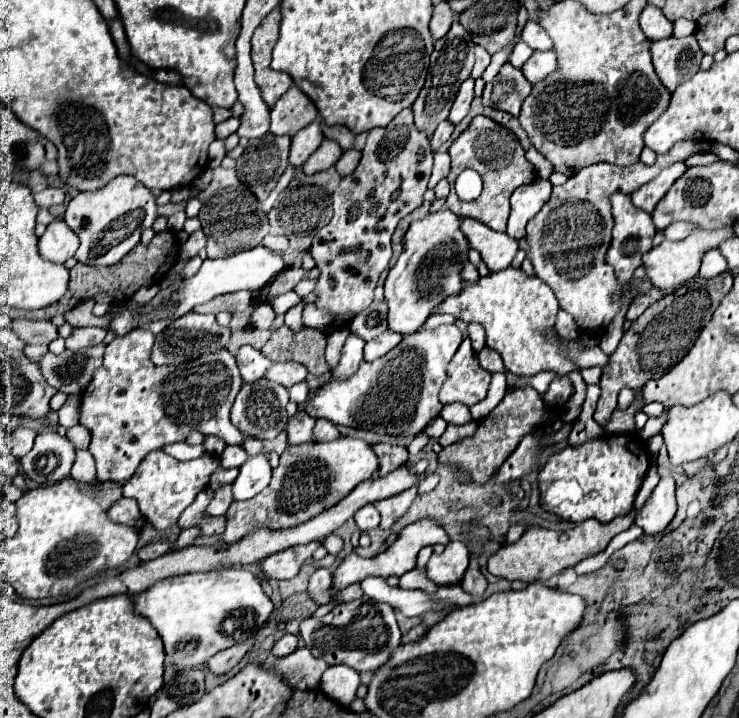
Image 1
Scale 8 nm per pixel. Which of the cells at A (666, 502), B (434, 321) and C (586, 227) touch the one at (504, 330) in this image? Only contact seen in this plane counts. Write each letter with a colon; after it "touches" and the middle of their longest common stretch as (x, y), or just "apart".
A: apart
B: touches (446, 313)
C: touches (550, 288)

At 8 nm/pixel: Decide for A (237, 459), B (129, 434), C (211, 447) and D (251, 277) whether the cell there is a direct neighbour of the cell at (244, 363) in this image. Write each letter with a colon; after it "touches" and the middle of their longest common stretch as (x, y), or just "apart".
A: apart
B: touches (238, 369)
C: apart
D: apart

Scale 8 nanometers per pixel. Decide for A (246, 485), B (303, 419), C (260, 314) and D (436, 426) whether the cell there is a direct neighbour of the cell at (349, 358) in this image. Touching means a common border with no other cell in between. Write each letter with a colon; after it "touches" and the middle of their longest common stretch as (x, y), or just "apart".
A: apart
B: apart
C: apart
D: apart

